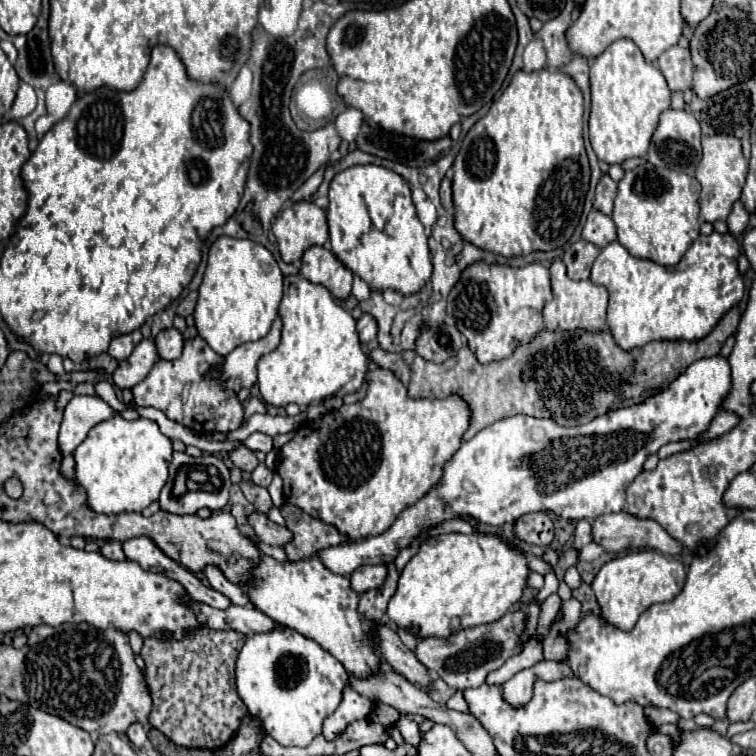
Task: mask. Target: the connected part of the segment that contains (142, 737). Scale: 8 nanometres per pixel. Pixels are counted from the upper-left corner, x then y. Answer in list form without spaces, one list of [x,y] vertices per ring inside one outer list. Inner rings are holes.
[[[135,722],[135,724],[129,726],[127,736],[129,736],[129,740],[133,742],[133,746],[137,746],[137,748],[141,748],[141,746],[147,742],[147,730],[145,730],[145,726],[139,724],[139,722]]]

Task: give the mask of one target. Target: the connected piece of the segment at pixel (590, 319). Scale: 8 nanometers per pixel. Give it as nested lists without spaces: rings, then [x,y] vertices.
[[[553,260],[551,264],[551,290],[553,300],[547,302],[543,308],[545,314],[545,326],[549,330],[573,330],[573,328],[585,328],[585,330],[607,330],[605,322],[605,310],[607,310],[607,288],[593,284],[591,280],[571,280],[567,276],[567,268],[563,260]]]

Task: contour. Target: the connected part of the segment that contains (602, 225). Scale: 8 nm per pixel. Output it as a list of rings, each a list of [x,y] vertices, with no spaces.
[[[591,210],[587,216],[587,222],[583,226],[583,240],[591,242],[599,248],[605,248],[613,240],[617,240],[617,232],[615,232],[615,224],[613,224],[611,216],[601,214],[599,210]]]

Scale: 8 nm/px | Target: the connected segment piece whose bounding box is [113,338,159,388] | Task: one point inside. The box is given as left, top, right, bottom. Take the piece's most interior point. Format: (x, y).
(131, 370)

